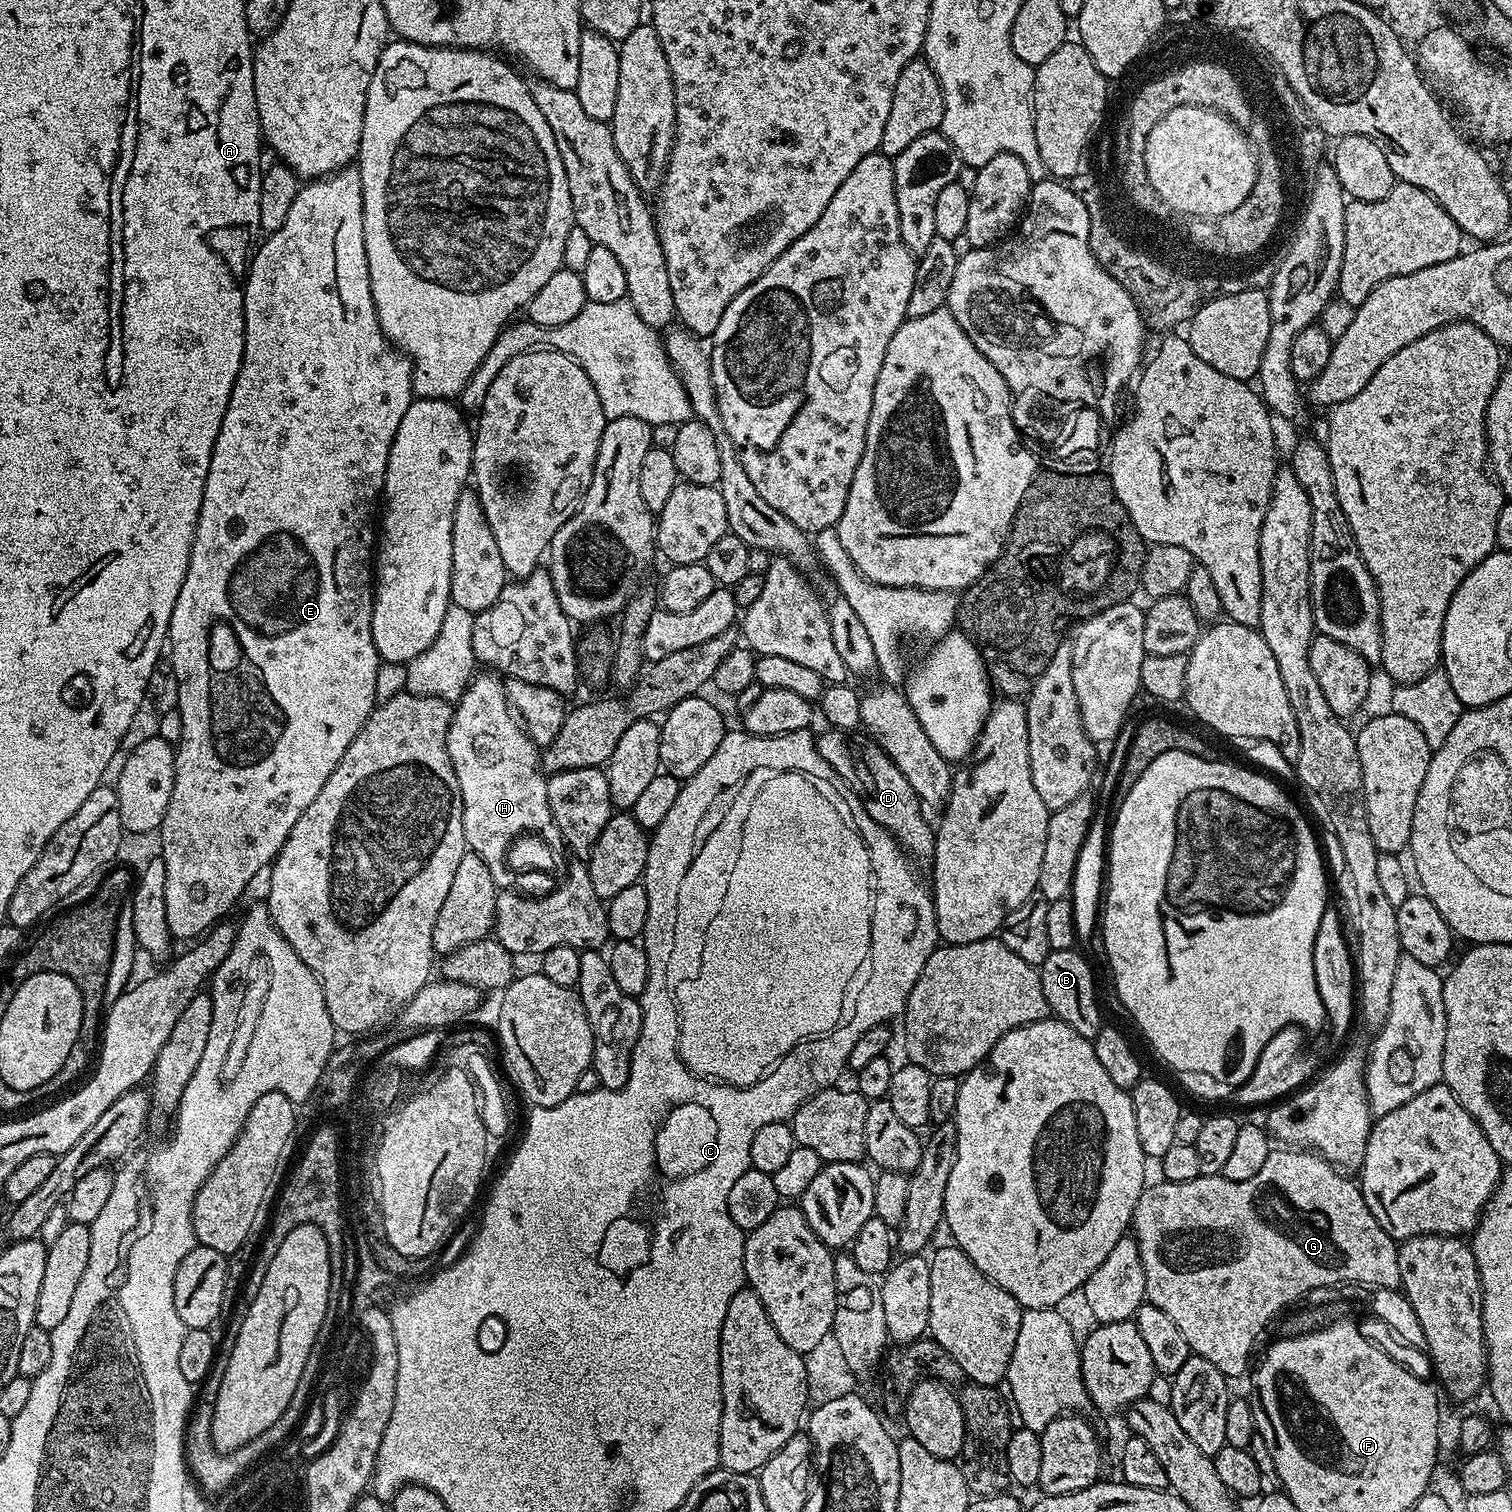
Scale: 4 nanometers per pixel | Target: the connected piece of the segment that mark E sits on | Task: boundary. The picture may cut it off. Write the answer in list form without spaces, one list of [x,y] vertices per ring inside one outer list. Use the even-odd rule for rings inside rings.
[[[359,167],[341,168],[332,175],[305,183],[300,193],[290,202],[290,210],[286,213],[286,222],[278,230],[267,233],[263,237],[264,245],[252,256],[252,265],[248,268],[248,277],[243,277],[244,285],[244,353],[242,366],[238,370],[238,378],[234,382],[234,390],[230,394],[230,402],[226,406],[226,414],[222,418],[222,426],[218,430],[218,438],[214,442],[214,450],[210,458],[210,470],[206,474],[206,486],[202,494],[202,506],[196,523],[196,533],[192,543],[190,562],[186,570],[186,578],[182,582],[182,590],[178,590],[178,602],[174,602],[174,614],[170,618],[167,643],[170,645],[172,658],[172,675],[179,684],[177,698],[178,709],[182,716],[182,736],[175,745],[176,769],[174,770],[174,790],[170,790],[170,806],[166,806],[166,814],[159,826],[161,836],[161,857],[166,866],[166,922],[170,926],[173,937],[177,941],[192,940],[203,937],[213,924],[223,921],[224,916],[236,904],[236,899],[248,888],[248,883],[267,869],[277,854],[282,850],[290,830],[294,830],[294,822],[302,818],[306,806],[318,798],[318,790],[326,786],[326,778],[334,774],[334,766],[346,754],[350,742],[358,738],[362,726],[370,718],[378,701],[374,694],[374,682],[378,679],[378,666],[382,663],[378,650],[374,646],[372,633],[372,601],[374,599],[374,545],[378,540],[378,501],[384,490],[384,475],[386,462],[390,458],[390,446],[394,442],[394,434],[398,434],[398,426],[402,423],[406,410],[412,405],[414,393],[412,390],[412,361],[384,337],[382,326],[378,322],[378,314],[374,310],[374,294],[370,294],[370,270],[366,262],[366,242],[362,234],[362,178]]]

